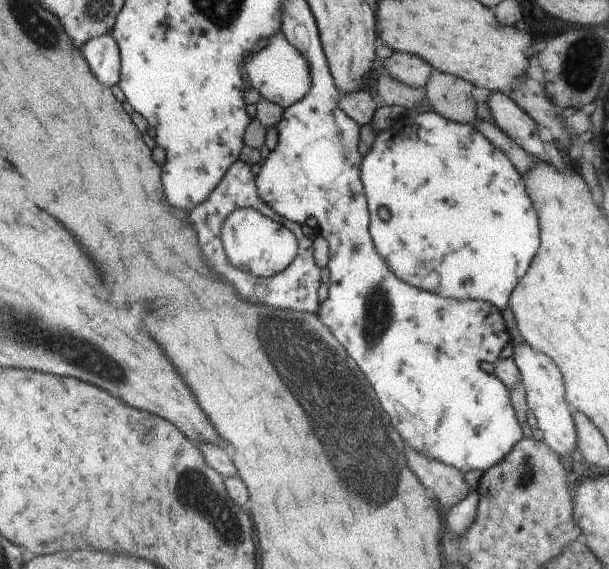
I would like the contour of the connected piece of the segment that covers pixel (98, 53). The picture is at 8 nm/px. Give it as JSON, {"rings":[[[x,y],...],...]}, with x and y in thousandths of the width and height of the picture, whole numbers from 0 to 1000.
{"rings":[[[182,62],[148,69],[133,90],[159,142],[181,155],[195,146],[197,90]]]}

